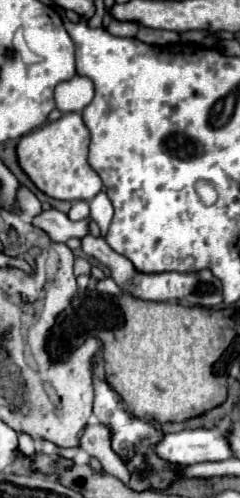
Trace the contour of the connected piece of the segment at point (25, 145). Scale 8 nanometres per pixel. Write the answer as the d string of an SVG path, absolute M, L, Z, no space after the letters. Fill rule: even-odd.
M65 113L57 121L21 137L17 143L17 161L27 177L35 183L35 187L45 195L63 201L89 201L103 187L99 175L87 163L89 143L91 133L83 123L81 113Z

